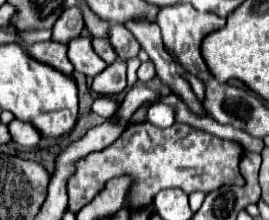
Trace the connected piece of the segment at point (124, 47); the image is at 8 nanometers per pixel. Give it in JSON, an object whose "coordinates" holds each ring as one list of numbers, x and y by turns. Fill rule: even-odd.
{"coordinates":[[116,24,110,28,110,44,116,50,118,58,122,58,122,60,136,58,138,52,142,50,140,44,136,42,136,38,132,38,132,34,122,24]]}

